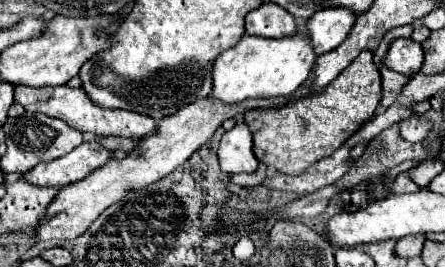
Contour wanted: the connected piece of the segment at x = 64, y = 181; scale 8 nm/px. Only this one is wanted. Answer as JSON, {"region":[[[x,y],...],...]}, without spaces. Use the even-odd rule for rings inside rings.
{"region":[[[85,141],[65,157],[35,165],[29,173],[23,173],[23,179],[37,187],[63,187],[85,179],[93,169],[105,165],[109,159],[111,151],[101,147],[97,141]]]}

